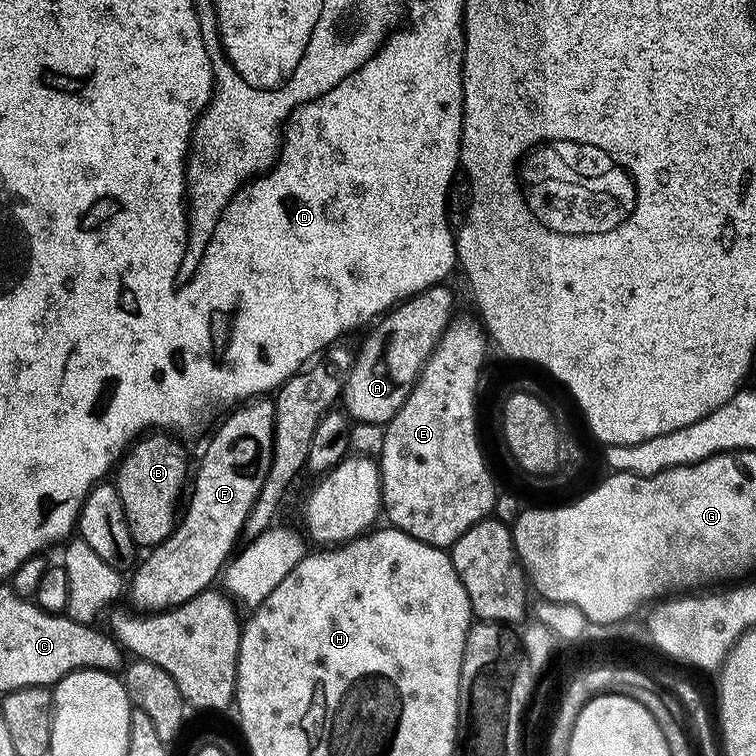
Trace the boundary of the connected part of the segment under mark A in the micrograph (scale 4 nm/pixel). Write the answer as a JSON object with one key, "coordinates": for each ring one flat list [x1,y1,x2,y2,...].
{"coordinates":[[433,286,397,304,375,325,377,328,365,338,360,352,358,348,342,397,343,411,355,423,389,424,412,393,428,355,454,318,452,292,444,287,448,286]]}

